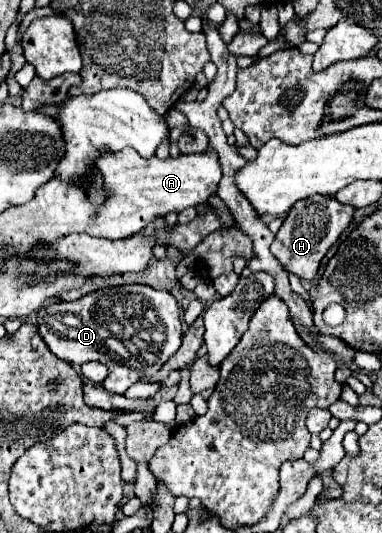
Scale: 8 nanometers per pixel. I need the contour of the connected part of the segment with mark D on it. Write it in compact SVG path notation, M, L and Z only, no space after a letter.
M145 284L109 286L75 302L43 306L37 312L37 330L49 350L69 364L91 360L107 364L109 376L103 386L115 394L123 394L131 384L157 374L181 346L177 300L167 290L155 290Z

